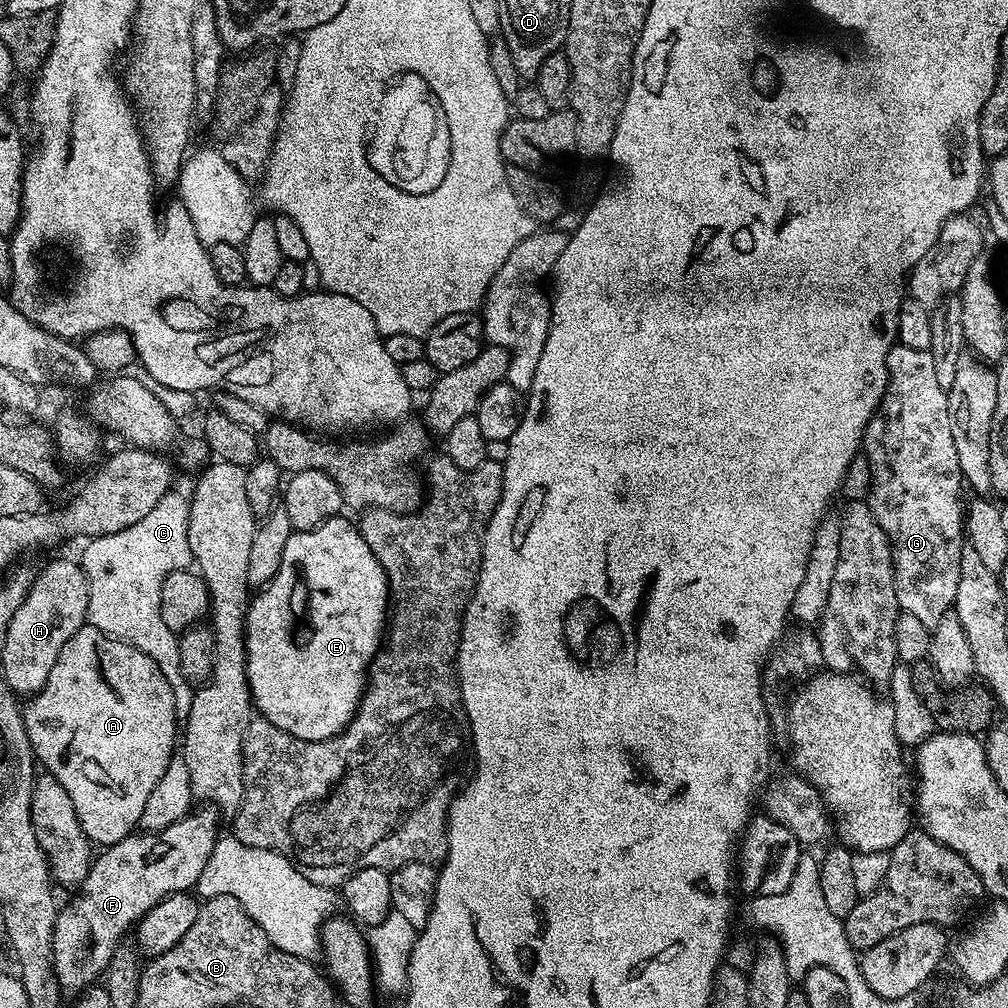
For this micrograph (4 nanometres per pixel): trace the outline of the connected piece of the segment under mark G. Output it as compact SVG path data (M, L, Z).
M896 343L890 350L886 360L888 367L888 385L884 391L882 402L878 410L870 418L870 422L864 431L862 441L863 455L867 456L872 471L872 491L870 493L870 503L872 513L882 526L882 530L888 536L888 541L892 544L892 561L896 563L896 597L900 603L901 613L913 616L915 623L929 630L935 630L938 622L942 622L944 616L953 611L956 595L958 594L958 574L962 571L962 550L966 543L966 531L964 529L964 520L966 517L966 508L962 503L960 505L960 484L962 488L962 477L960 467L958 466L958 453L954 450L954 434L950 434L950 410L948 409L948 393L938 382L938 377L934 375L934 358L929 350L911 349L902 343Z

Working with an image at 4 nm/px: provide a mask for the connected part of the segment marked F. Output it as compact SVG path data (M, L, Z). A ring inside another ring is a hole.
M200 806L191 814L174 822L174 826L166 826L161 832L141 831L122 838L122 842L109 844L104 852L93 859L88 867L86 878L78 886L76 897L68 905L61 907L56 913L56 924L52 928L53 958L52 967L59 987L65 993L80 994L89 986L95 985L108 971L116 949L121 947L124 935L129 935L133 926L139 922L158 902L165 900L171 892L188 892L195 889L202 870L214 850L218 839L216 832L217 811L210 806Z

